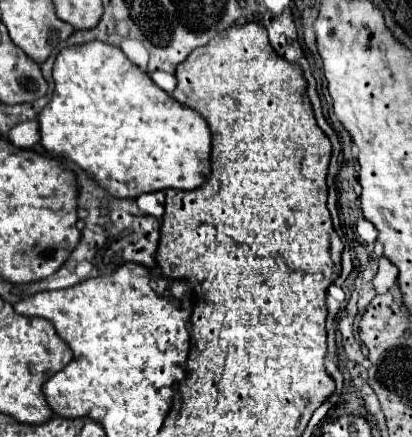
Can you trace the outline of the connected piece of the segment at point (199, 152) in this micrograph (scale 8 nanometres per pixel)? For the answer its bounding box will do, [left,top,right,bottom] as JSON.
[38,40,210,198]

